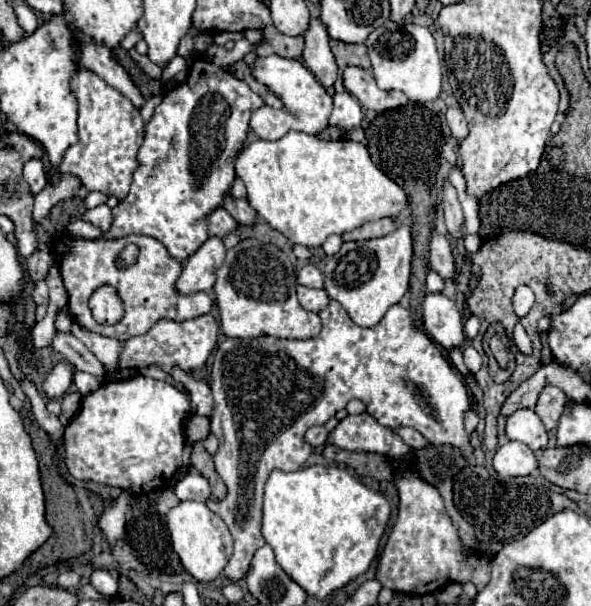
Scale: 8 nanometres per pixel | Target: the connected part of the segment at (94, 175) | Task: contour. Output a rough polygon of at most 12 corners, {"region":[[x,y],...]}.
{"region":[[89,70],[73,76],[79,142],[59,170],[125,198],[143,118]]}

